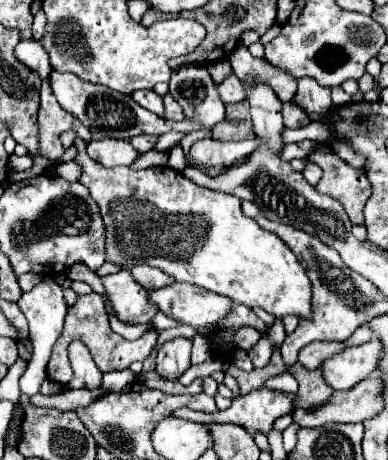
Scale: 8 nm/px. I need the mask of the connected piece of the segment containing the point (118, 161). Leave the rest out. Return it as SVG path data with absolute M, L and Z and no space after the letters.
M102 138L92 140L88 144L88 156L106 168L114 168L114 166L130 166L140 154L126 140Z

